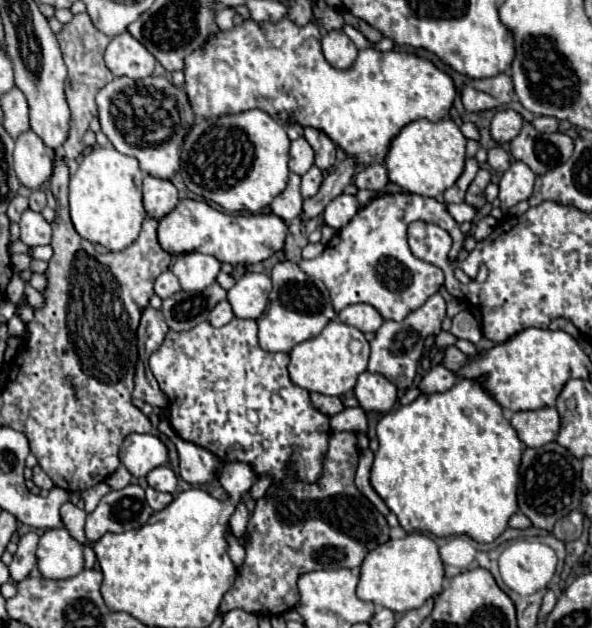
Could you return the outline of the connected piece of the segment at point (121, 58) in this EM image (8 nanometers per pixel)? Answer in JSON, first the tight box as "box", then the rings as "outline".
{"box":[104,31,156,79],"outline":[[[128,31],[110,41],[104,61],[114,75],[126,75],[132,79],[152,75],[156,65],[154,55],[150,55],[150,51],[146,51],[146,47],[142,47],[142,43],[138,43]]]}

